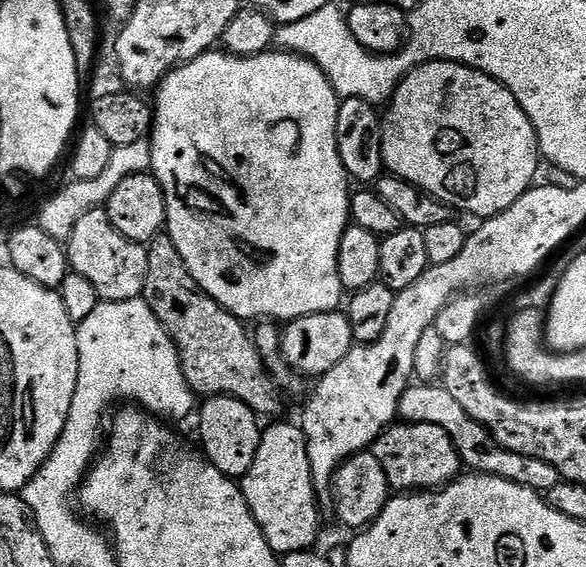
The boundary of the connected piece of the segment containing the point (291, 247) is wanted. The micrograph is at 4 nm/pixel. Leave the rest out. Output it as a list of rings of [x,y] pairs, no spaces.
[[[213,49],[205,51],[189,63],[175,67],[165,79],[160,80],[154,94],[156,103],[154,99],[150,171],[160,183],[166,201],[166,234],[173,239],[196,285],[241,321],[291,321],[310,317],[314,313],[337,310],[346,295],[338,277],[338,245],[342,241],[342,233],[350,225],[350,180],[344,172],[342,157],[338,157],[336,144],[336,122],[341,98],[322,73],[322,69],[318,69],[316,63],[311,63],[303,55],[293,55],[291,51],[283,49],[263,51],[261,55],[254,57],[238,57],[223,49]]]

